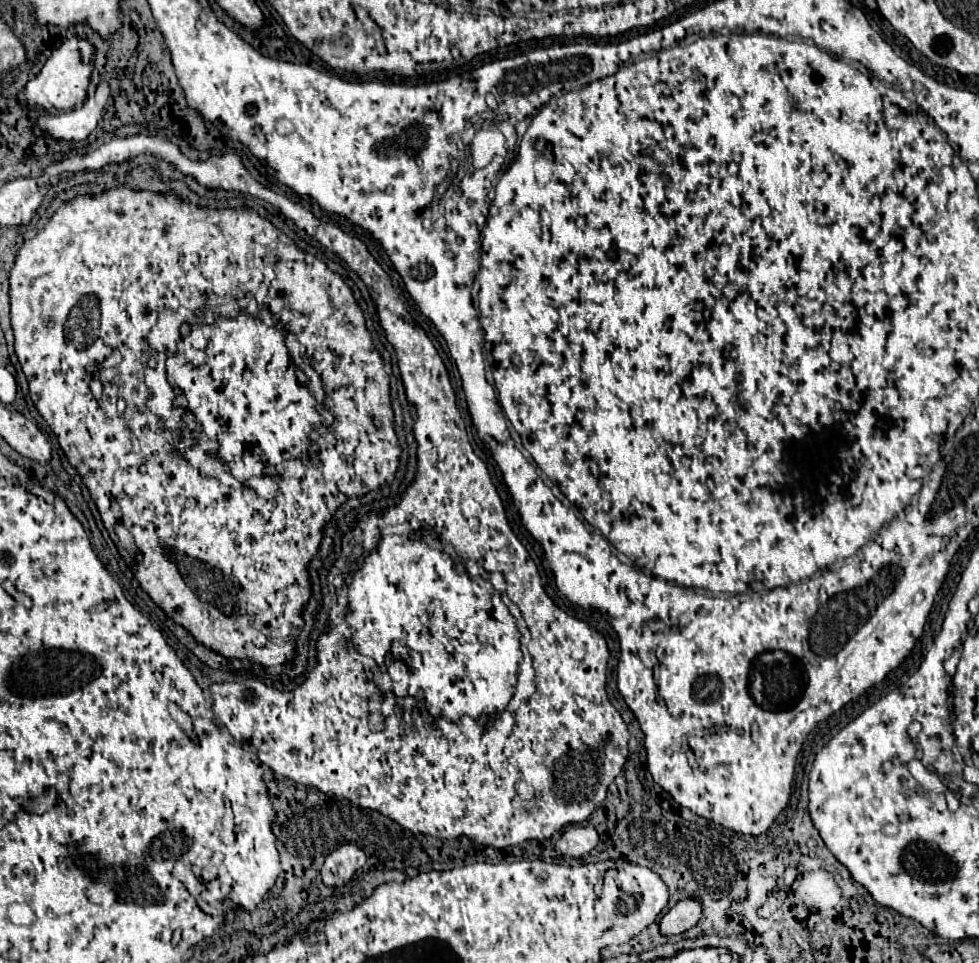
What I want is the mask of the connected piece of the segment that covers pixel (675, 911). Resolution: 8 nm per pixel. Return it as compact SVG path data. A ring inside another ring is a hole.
M698 897L680 899L660 921L660 931L664 935L678 935L698 923L702 917L702 905Z

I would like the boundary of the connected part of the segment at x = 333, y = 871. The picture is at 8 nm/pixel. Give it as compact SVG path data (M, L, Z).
M343 843L342 847L334 849L320 871L322 883L330 889L338 889L348 885L356 872L361 870L366 864L367 857L364 851L352 843Z

